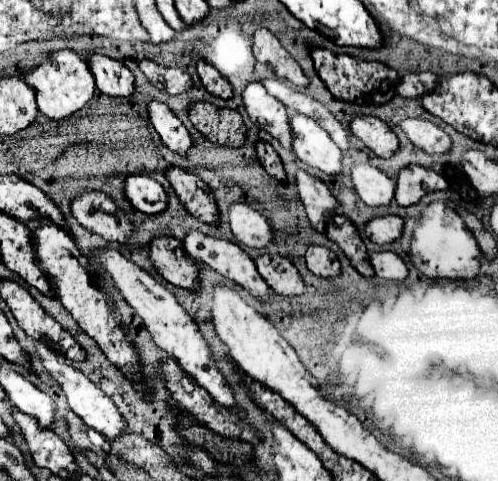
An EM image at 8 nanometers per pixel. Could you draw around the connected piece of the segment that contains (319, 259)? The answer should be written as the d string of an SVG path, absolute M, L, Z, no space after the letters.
M307 245L305 261L311 273L321 277L331 277L339 273L339 261L333 251L329 251L323 245Z

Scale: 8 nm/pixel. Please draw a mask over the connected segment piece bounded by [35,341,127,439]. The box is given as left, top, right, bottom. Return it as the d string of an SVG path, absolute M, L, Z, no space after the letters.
M35 341L35 353L39 355L39 361L41 361L41 365L47 369L47 373L51 375L51 379L55 379L55 381L59 383L59 387L63 389L63 393L67 395L67 401L69 401L71 411L73 411L75 415L79 415L81 421L83 421L87 427L91 427L91 429L103 433L103 435L109 437L109 439L115 439L119 433L127 431L127 427L125 427L125 423L123 423L123 419L121 419L117 407L113 405L113 401L111 401L93 381L89 381L89 377L85 377L79 369L67 365L65 357L61 357L57 351L51 351L51 347L47 347L47 345L41 343L41 341Z

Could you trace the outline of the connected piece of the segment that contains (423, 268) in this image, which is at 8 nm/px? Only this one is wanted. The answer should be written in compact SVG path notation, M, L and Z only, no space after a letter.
M431 201L421 211L413 227L411 237L411 263L425 275L425 277L449 277L449 279L473 279L479 273L479 247L473 233L465 227L463 219L447 207L443 201Z

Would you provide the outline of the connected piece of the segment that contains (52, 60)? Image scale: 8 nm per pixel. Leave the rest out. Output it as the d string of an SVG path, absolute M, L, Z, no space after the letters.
M59 49L41 59L41 63L25 73L25 83L37 91L39 111L51 119L65 119L81 109L95 91L95 79L87 63L73 49Z

